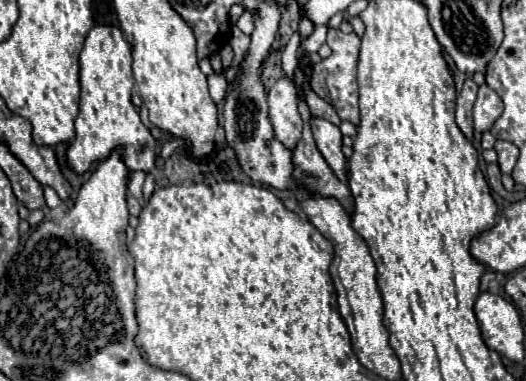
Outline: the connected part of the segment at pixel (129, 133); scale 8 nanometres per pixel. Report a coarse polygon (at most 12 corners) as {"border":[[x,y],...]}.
{"border":[[94,25],[80,53],[68,165],[120,149],[148,173],[156,139],[132,105],[132,45]]}

